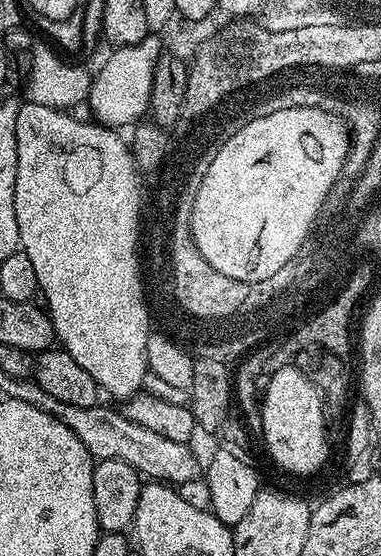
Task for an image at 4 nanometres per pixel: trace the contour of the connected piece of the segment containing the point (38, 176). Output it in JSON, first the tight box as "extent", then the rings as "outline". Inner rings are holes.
{"extent":[16,102,148,401],"outline":[[[23,102],[18,108],[16,117],[16,225],[20,225],[21,251],[26,254],[28,261],[32,261],[36,269],[36,281],[41,298],[46,298],[44,302],[45,310],[50,316],[57,342],[61,350],[66,351],[72,357],[72,361],[77,361],[89,375],[94,378],[99,388],[106,391],[117,401],[131,399],[133,395],[139,394],[143,390],[142,382],[148,368],[146,366],[145,345],[147,341],[138,339],[138,331],[128,331],[128,317],[124,313],[134,313],[136,311],[136,301],[138,301],[138,266],[134,263],[134,211],[138,211],[138,195],[134,195],[134,174],[139,170],[134,164],[132,155],[127,157],[128,165],[124,169],[131,169],[128,173],[132,175],[120,175],[120,149],[124,153],[131,153],[127,140],[118,135],[117,130],[102,126],[97,121],[85,123],[82,119],[77,119],[69,110],[49,107],[48,105],[32,104]]]}

